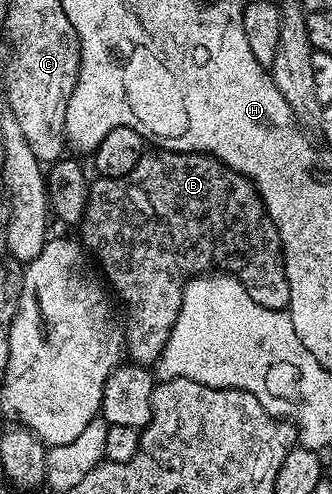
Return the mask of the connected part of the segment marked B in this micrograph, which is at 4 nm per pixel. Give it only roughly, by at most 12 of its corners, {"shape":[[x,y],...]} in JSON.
{"shape":[[154,149],[94,177],[80,241],[125,354],[161,359],[190,278],[291,300],[249,179]]}

